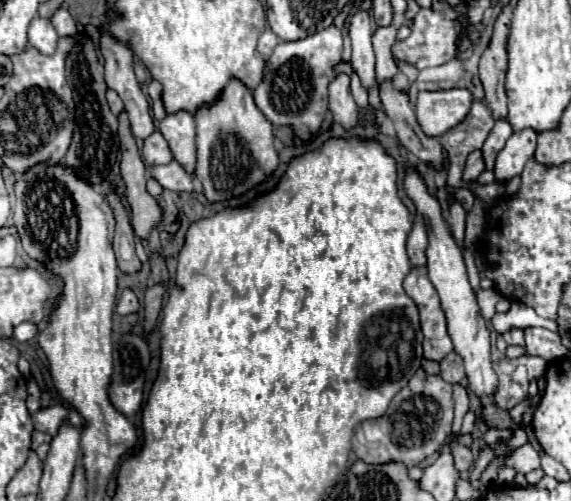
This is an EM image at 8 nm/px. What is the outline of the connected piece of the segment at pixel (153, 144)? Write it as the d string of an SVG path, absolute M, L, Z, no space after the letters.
M154 131L146 141L144 141L144 147L142 147L142 157L148 165L164 165L164 163L170 163L172 161L172 151L166 143L166 139L162 137L162 133Z

